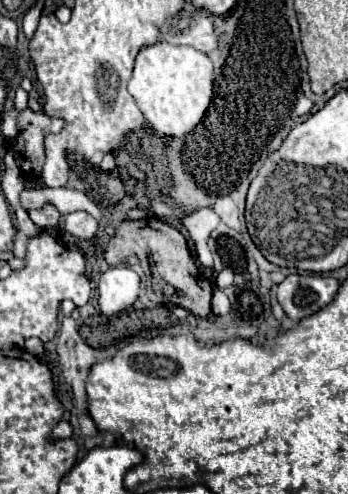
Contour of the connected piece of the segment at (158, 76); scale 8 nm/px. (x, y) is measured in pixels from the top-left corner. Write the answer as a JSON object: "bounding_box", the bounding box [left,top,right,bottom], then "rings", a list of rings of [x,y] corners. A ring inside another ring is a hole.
{"bounding_box":[128,42,212,136],"rings":[[[158,42],[138,52],[128,92],[134,96],[144,118],[158,134],[186,136],[198,126],[212,102],[212,62],[192,46],[170,46],[168,42]]]}

